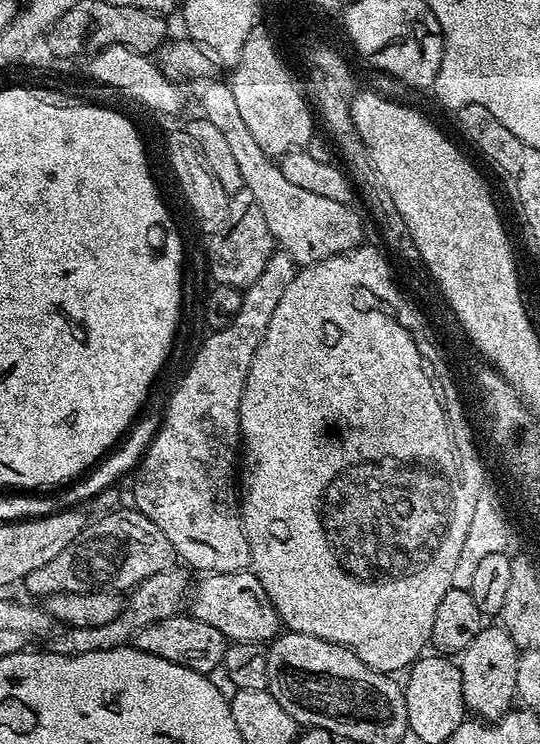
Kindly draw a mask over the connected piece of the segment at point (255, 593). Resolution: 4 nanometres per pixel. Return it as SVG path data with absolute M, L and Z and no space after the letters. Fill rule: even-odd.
M251 570L210 572L201 575L199 579L190 592L190 614L222 630L229 642L267 645L281 635L282 625L278 610L274 610L274 602L270 602L266 590L262 590L262 582Z

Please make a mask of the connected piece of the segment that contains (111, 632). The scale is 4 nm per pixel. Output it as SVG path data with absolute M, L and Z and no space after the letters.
M173 566L158 574L150 574L150 578L146 578L127 593L124 608L118 614L118 618L114 618L114 622L106 622L103 626L82 626L81 628L57 627L47 637L47 651L57 652L63 656L77 656L125 647L138 630L154 622L162 622L162 618L175 616L183 609L180 608L183 604L185 607L186 593L190 588L188 575L190 575L189 569L184 566Z

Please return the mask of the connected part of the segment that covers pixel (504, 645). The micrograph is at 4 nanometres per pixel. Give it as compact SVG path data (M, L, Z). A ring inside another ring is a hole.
M503 626L481 627L478 638L474 638L474 642L470 642L470 646L466 646L466 650L459 653L458 663L462 674L462 694L464 695L465 709L473 717L483 718L488 722L499 720L500 717L506 715L516 700L516 675L518 674L518 649L507 630Z

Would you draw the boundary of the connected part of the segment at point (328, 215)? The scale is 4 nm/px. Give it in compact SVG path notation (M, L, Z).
M209 79L200 92L203 119L214 122L214 127L226 137L242 174L244 186L250 190L250 194L254 194L258 206L262 206L262 214L266 218L266 226L270 226L273 241L298 266L317 264L326 258L337 256L339 252L359 248L365 239L364 224L355 212L355 207L352 204L334 202L334 198L322 198L322 194L313 194L310 190L302 190L302 186L294 186L294 182L289 182L282 174L279 163L273 162L262 150L262 146L254 142L250 130L246 130L246 122L238 110L231 83L224 81L223 84L216 79Z

